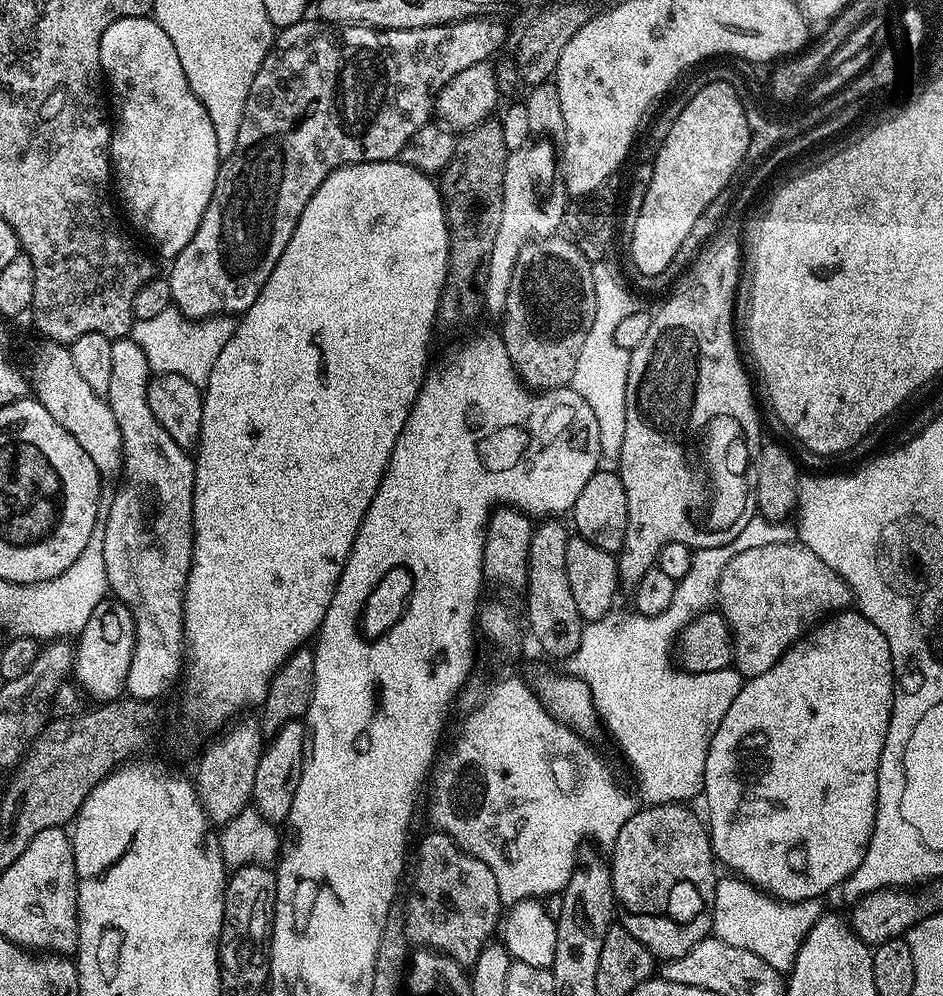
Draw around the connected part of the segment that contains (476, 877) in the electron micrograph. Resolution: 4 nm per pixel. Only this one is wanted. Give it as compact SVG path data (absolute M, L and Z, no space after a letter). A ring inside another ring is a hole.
M431 831L421 838L420 845L416 848L416 873L412 876L412 893L408 896L408 905L403 905L402 908L404 926L408 930L416 928L414 940L417 945L444 952L458 963L470 966L493 939L492 931L495 928L497 931L501 923L502 905L498 894L498 882L490 871L490 866L486 866L486 862L462 850L454 842L454 838L450 838L445 832Z

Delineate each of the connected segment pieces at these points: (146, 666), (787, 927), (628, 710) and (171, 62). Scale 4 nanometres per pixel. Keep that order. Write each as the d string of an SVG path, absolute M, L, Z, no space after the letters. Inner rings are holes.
M130 338L123 340L113 340L110 346L111 373L110 390L106 397L110 410L114 410L114 418L118 421L118 430L122 432L122 450L124 451L124 471L122 479L119 481L120 489L112 496L110 514L106 518L106 538L102 542L102 555L106 558L106 578L111 595L115 599L121 600L130 610L134 618L134 658L130 658L130 674L126 674L125 693L133 700L159 701L160 695L171 686L172 683L179 681L182 676L182 669L186 664L186 641L184 638L184 591L186 582L190 574L192 565L192 511L194 510L194 482L196 481L196 469L191 455L166 430L162 430L162 425L158 423L158 418L154 418L154 413L150 410L148 401L148 382L150 379L150 369L146 362L146 354L142 354L142 346Z
M724 874L716 881L714 890L714 910L712 911L712 932L715 939L726 942L730 946L738 946L758 954L762 962L774 966L781 974L792 971L792 963L796 957L798 947L798 932L796 936L796 908L795 903L787 900L777 900L775 896L769 896L766 892L761 892L754 884L740 879L735 874Z
M757 514L750 518L750 522L746 522L746 530L738 534L733 544L695 549L690 570L686 570L686 578L678 581L674 590L674 600L670 602L670 606L666 606L666 610L662 610L662 614L653 616L632 614L632 617L609 614L603 620L585 623L582 642L570 657L571 675L586 682L586 686L590 686L596 711L602 714L603 727L607 731L608 728L612 731L617 746L624 751L629 766L636 771L640 792L645 796L648 804L688 802L691 796L699 797L703 793L706 754L710 750L710 742L718 726L722 726L722 718L726 718L726 710L730 710L730 702L738 698L738 690L745 681L745 677L741 676L735 667L713 672L681 670L674 663L674 645L677 636L693 618L701 616L703 612L713 607L716 587L720 584L720 575L726 562L730 562L730 558L754 546L789 543L788 526L787 523L773 522Z
M151 15L138 18L118 18L118 22L106 26L100 43L100 70L104 73L106 88L110 93L110 104L114 109L114 131L108 147L108 158L112 161L112 179L119 207L123 211L124 208L128 211L129 222L156 247L155 255L157 257L160 255L165 262L171 262L186 246L186 242L194 238L198 230L198 222L202 222L202 214L206 214L206 206L210 206L210 194L214 194L214 182L222 159L218 154L218 138L214 138L214 122L210 122L210 114L206 114L206 106L202 106L194 90L190 90L190 82L186 82L186 73L182 70L178 50L174 50L174 42L170 42L166 30L162 30L162 26L158 26L158 22Z

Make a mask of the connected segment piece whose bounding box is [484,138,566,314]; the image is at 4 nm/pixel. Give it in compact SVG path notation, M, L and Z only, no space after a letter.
M532 138L520 149L509 151L502 182L502 222L498 226L498 238L494 238L494 254L490 254L490 274L486 274L484 306L489 313L504 311L514 262L518 262L522 246L555 233L556 220L558 224L565 207L565 197L558 187L557 145L547 138Z

